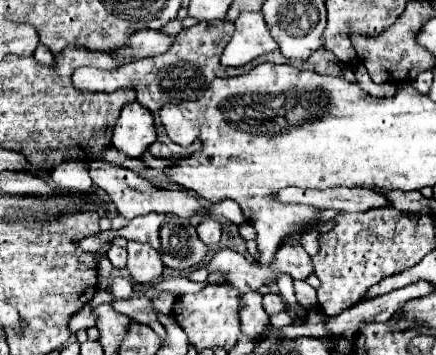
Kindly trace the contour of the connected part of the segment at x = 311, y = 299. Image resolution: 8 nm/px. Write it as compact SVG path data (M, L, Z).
M295 282L295 298L305 310L315 310L319 308L317 302L317 292L307 284L307 282Z

